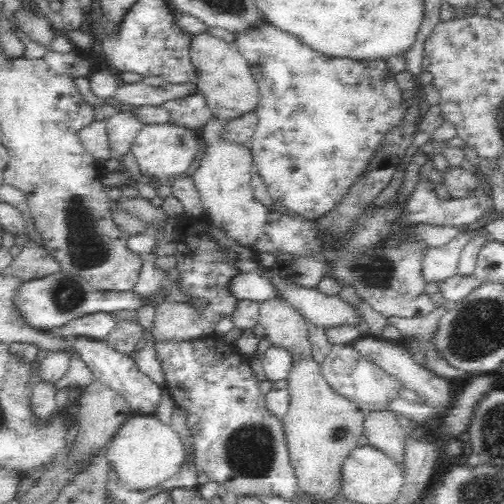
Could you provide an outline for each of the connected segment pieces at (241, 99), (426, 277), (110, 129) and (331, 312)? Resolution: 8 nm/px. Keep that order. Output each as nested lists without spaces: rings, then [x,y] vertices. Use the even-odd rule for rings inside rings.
[[[202,33],[194,36],[190,56],[198,71],[196,84],[199,93],[205,96],[214,120],[227,122],[246,116],[248,112],[255,112],[260,104],[260,88],[255,82],[250,65],[235,46],[211,33]]]
[[[480,229],[475,231],[458,230],[458,234],[445,245],[430,247],[423,256],[420,276],[426,283],[440,282],[455,274],[457,260],[461,250],[468,244],[472,237],[490,236],[490,230]]]
[[[117,111],[116,114],[106,119],[106,142],[109,156],[122,162],[124,156],[130,152],[132,141],[141,126],[142,124],[134,120],[129,112]]]
[[[272,276],[272,281],[282,291],[283,298],[314,324],[328,328],[344,321],[356,323],[360,320],[355,316],[354,311],[338,298],[338,295],[325,295],[316,287],[302,288],[287,284],[275,276]]]

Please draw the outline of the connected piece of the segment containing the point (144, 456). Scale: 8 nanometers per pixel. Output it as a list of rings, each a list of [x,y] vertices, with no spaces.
[[[131,414],[128,420],[119,426],[109,447],[108,461],[114,463],[120,483],[134,491],[152,488],[174,476],[185,460],[186,444],[182,436],[171,424],[161,420],[158,414]]]

